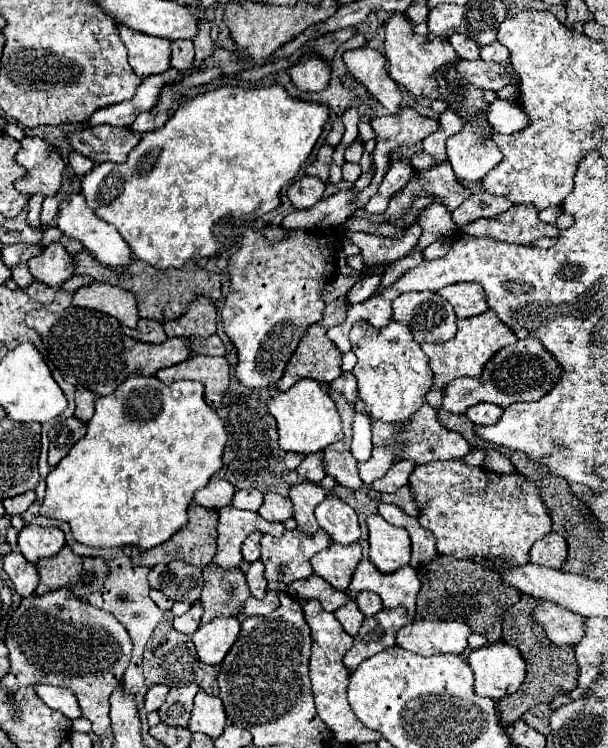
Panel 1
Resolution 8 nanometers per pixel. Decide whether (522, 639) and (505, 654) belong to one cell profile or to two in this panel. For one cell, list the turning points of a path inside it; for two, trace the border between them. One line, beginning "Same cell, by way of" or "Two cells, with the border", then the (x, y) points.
Two cells, with the border (496, 700), (505, 698), (507, 695), (512, 695), (515, 691), (518, 691), (526, 677), (526, 663), (519, 650), (507, 642), (501, 641)

